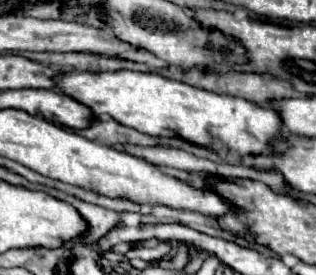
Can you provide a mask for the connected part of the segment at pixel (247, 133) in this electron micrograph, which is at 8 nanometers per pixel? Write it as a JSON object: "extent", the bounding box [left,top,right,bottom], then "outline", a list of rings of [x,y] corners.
{"extent":[54,71,282,157],"outline":[[[62,71],[54,77],[56,89],[86,105],[94,115],[110,115],[114,121],[148,135],[182,137],[212,151],[232,151],[246,157],[252,153],[272,153],[270,141],[282,135],[282,121],[276,111],[244,101],[240,97],[216,95],[192,85],[140,71]]]}

